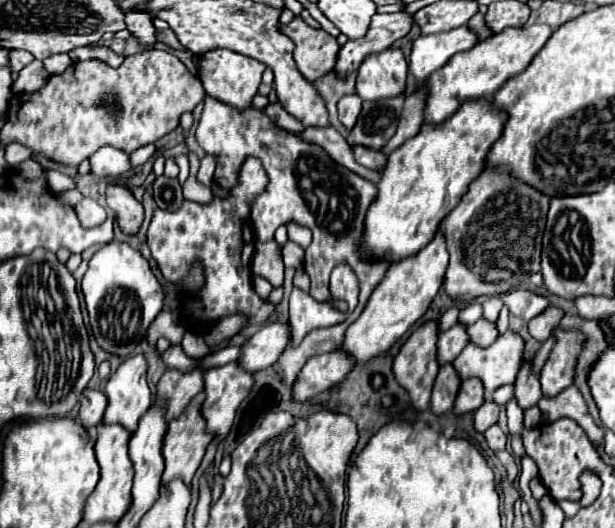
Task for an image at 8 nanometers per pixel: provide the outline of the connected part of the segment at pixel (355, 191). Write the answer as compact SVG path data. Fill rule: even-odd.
M208 94L204 98L204 110L200 114L200 122L196 128L196 140L206 150L206 154L218 156L214 182L220 188L234 186L238 170L246 156L256 156L262 160L270 176L270 184L266 192L258 196L256 202L252 204L250 222L252 222L256 240L258 242L274 240L274 230L290 220L308 226L314 236L312 236L312 244L306 250L304 270L312 280L310 294L316 300L330 298L328 282L324 280L330 280L330 274L338 264L352 266L352 270L358 276L360 298L358 298L356 310L348 316L348 322L342 322L324 330L312 330L312 334L304 336L304 342L300 342L300 346L292 346L292 338L290 338L288 350L284 350L284 354L276 362L284 386L290 388L292 382L296 380L296 374L302 370L304 362L310 356L334 352L342 344L344 330L348 328L350 322L354 322L360 316L374 286L384 278L388 270L388 262L366 260L356 246L362 236L366 210L370 202L376 198L376 184L340 166L338 162L328 158L328 154L320 150L318 146L306 144L298 136L286 130L280 130L278 126L270 122L270 118L262 110L256 110L252 106L248 106L248 110L232 110L232 106L224 106L224 102L216 102L216 98L208 98Z

